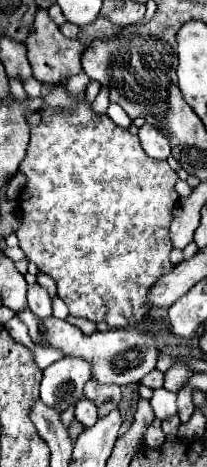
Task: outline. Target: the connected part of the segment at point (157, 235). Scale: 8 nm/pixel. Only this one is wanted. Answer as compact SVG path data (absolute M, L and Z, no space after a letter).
M57 83L57 85L49 85L43 91L43 99L45 99L45 107L39 109L41 123L31 127L31 141L29 141L29 147L27 147L27 155L25 155L23 163L19 165L19 171L27 177L27 183L25 183L25 187L21 189L21 193L17 197L17 203L19 203L19 209L21 209L21 225L17 229L19 247L23 249L25 257L39 267L39 271L43 271L43 273L47 273L55 279L57 289L59 289L59 297L65 301L65 305L69 307L69 313L73 317L85 317L85 319L95 321L95 323L105 321L105 323L109 323L109 327L115 327L115 329L141 323L147 317L149 309L151 309L151 305L145 299L147 289L161 275L165 275L167 271L173 269L173 265L169 263L169 251L173 249L173 245L169 241L169 221L171 221L171 211L175 209L177 199L179 199L179 195L175 191L175 183L177 183L179 177L169 167L167 161L149 157L143 151L137 135L133 135L131 131L115 125L107 115L97 115L91 109L91 103L87 101L85 93L71 95L67 91L65 83Z

